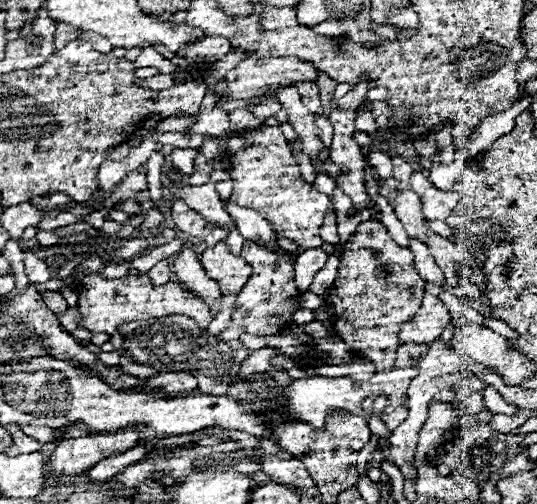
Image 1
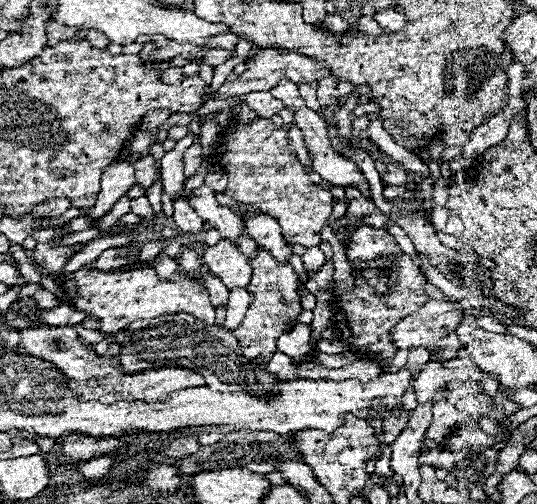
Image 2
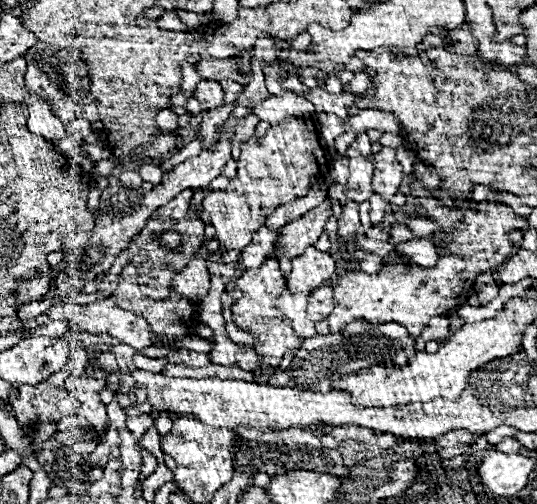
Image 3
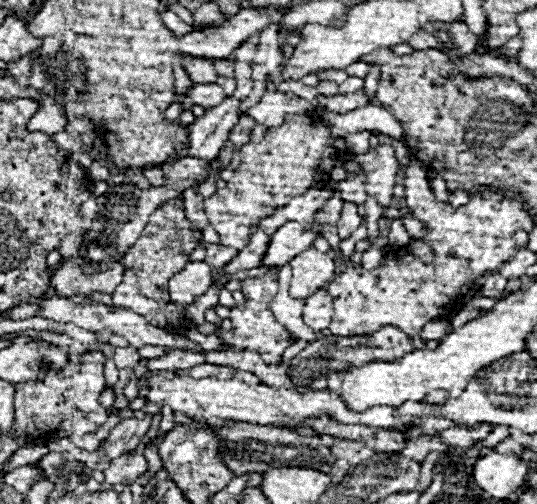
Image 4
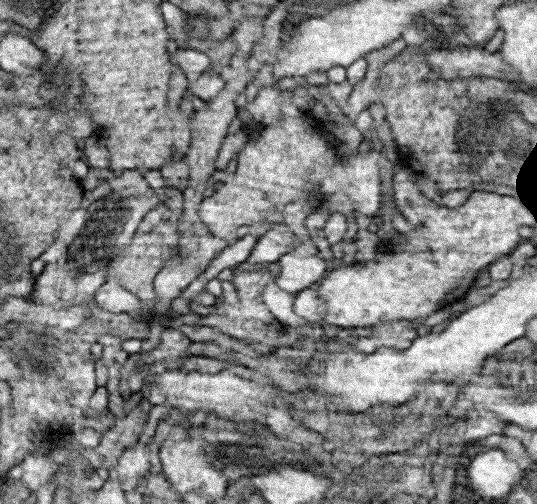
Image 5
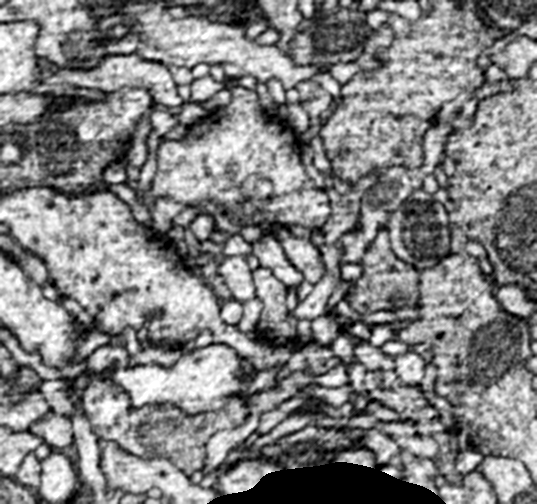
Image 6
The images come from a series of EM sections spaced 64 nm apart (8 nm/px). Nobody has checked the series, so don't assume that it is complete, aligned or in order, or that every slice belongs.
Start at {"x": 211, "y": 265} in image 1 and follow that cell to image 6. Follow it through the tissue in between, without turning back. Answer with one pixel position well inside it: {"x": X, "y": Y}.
{"x": 238, "y": 278}

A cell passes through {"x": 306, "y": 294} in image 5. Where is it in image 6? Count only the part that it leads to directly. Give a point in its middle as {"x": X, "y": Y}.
{"x": 231, "y": 313}

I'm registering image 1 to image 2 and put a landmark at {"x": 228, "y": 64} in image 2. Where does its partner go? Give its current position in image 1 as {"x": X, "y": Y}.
{"x": 220, "y": 70}

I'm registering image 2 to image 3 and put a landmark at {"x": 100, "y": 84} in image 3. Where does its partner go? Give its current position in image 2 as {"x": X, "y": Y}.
{"x": 432, "y": 88}

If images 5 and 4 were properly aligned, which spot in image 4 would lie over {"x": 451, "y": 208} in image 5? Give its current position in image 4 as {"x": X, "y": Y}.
{"x": 455, "y": 208}

